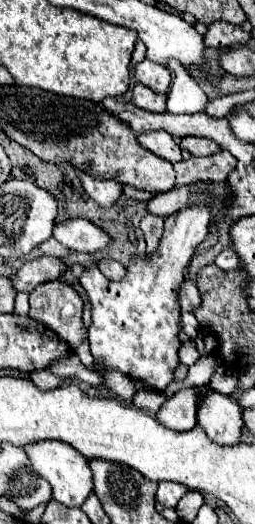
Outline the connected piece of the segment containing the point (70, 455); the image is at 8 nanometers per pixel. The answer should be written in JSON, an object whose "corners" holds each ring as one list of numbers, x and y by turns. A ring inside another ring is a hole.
{"corners":[[35,443,35,447,25,447,27,457,31,459,33,469,51,483,53,487,53,499,67,505,67,507,81,507,89,493,93,493,93,473,89,467,89,461,75,451,67,443]]}

